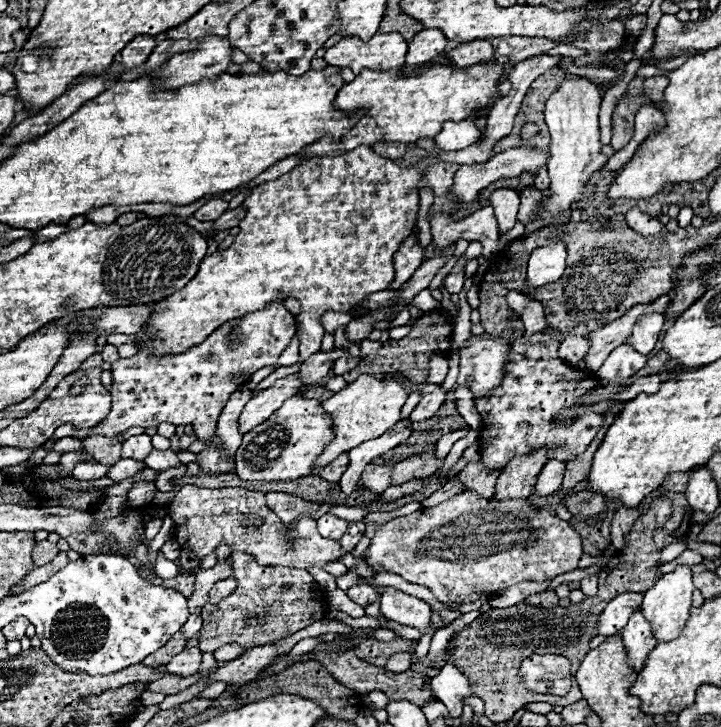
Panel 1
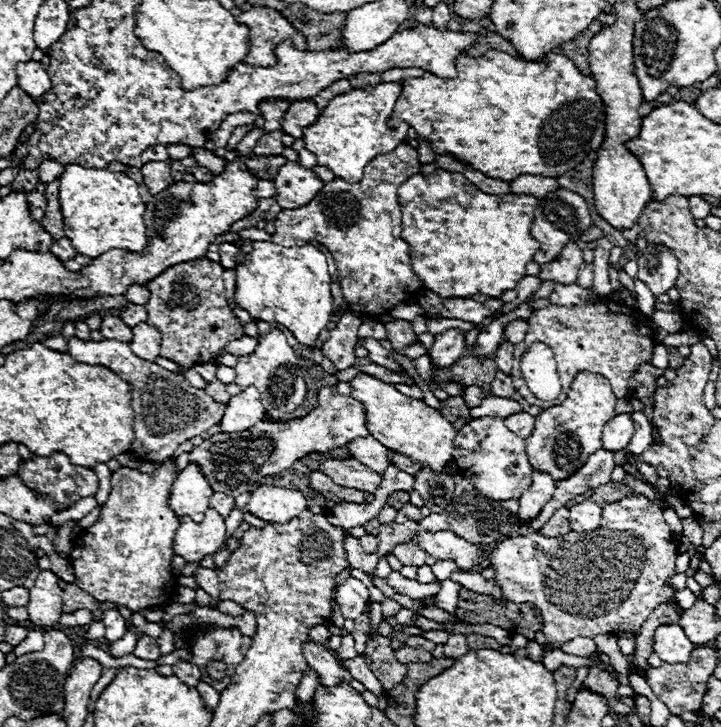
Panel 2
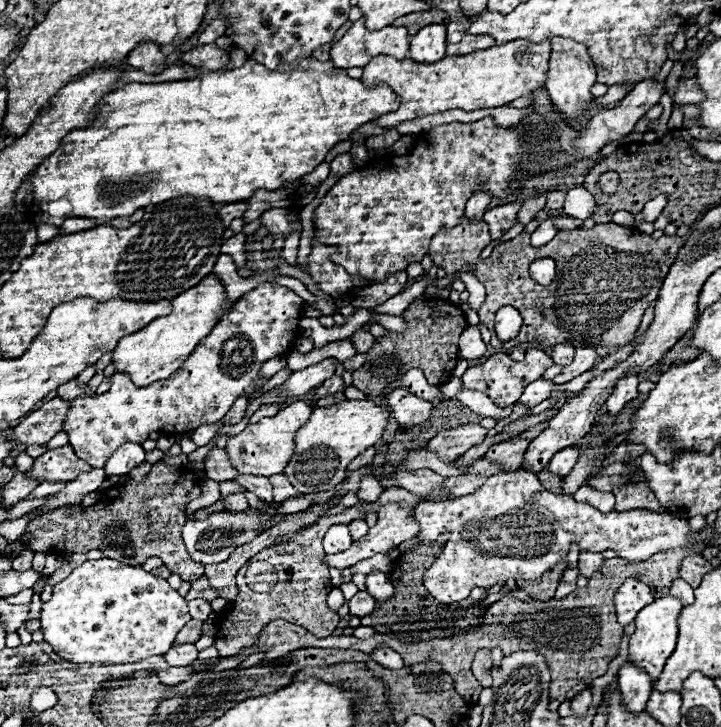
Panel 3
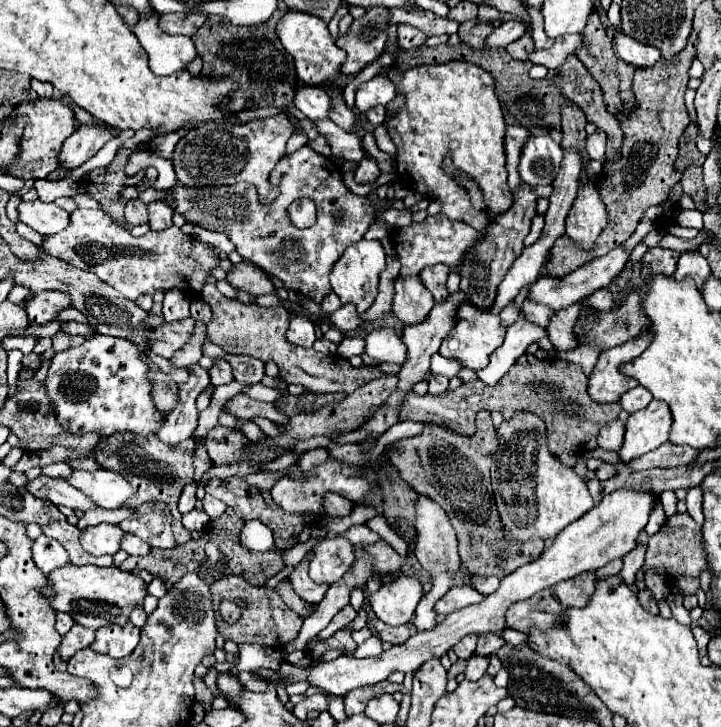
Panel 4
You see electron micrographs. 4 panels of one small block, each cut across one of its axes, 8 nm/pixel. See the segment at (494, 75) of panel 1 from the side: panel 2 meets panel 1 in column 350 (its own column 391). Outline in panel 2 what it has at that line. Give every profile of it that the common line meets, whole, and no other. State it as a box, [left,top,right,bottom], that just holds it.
[302,82,408,182]

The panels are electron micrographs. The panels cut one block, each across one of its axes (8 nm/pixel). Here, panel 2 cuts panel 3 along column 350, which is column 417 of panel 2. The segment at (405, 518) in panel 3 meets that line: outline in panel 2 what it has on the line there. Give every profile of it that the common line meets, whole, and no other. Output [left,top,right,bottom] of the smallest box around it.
[392,542,428,566]

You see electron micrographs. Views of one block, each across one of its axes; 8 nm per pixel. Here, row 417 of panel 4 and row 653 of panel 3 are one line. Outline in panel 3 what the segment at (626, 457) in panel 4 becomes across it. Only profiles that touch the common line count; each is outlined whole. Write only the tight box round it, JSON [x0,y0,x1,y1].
[628,594,684,680]

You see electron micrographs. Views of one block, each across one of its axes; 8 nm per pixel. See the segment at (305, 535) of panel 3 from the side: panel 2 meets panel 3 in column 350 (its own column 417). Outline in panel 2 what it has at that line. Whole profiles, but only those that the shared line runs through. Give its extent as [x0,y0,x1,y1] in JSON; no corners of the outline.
[396,502,422,520]

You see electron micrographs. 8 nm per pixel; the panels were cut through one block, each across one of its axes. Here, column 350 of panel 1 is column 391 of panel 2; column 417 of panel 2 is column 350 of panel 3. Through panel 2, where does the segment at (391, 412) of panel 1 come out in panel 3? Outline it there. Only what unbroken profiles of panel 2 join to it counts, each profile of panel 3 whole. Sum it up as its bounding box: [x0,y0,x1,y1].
[284,398,388,494]

